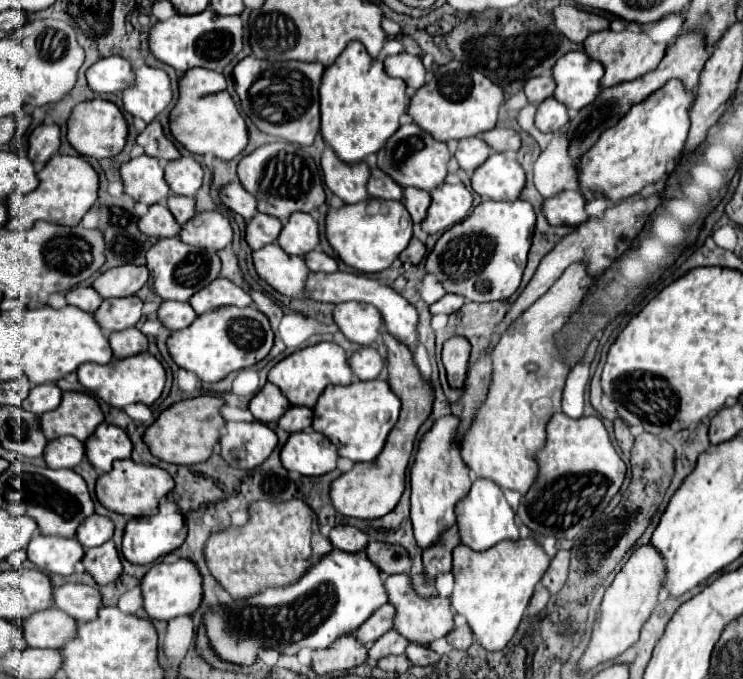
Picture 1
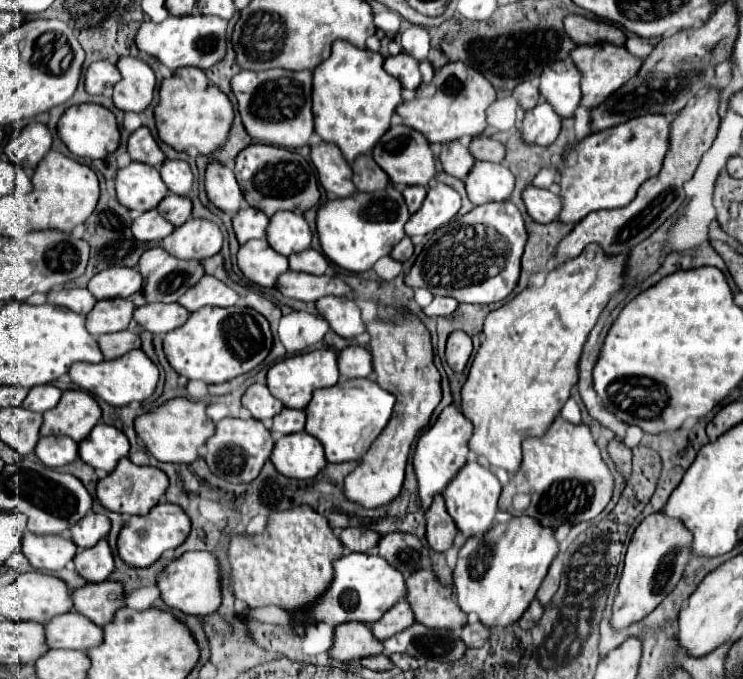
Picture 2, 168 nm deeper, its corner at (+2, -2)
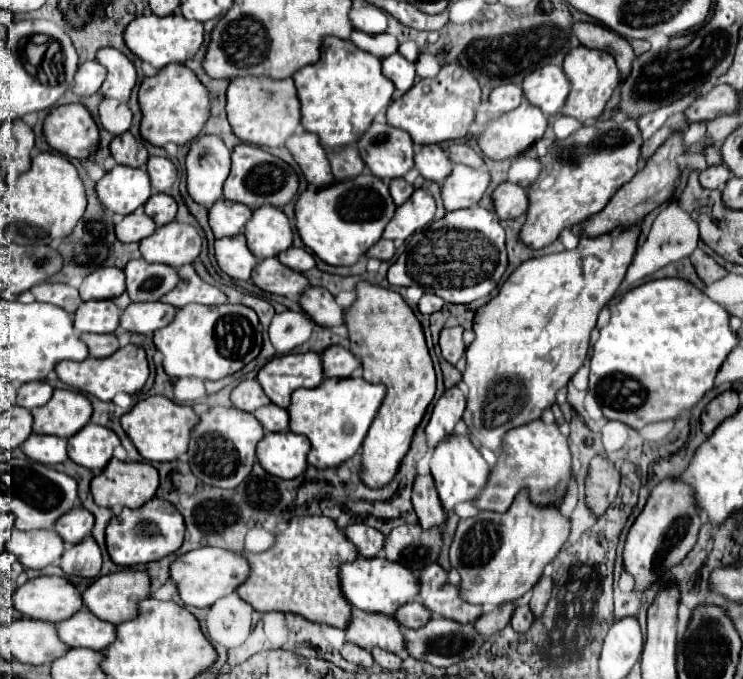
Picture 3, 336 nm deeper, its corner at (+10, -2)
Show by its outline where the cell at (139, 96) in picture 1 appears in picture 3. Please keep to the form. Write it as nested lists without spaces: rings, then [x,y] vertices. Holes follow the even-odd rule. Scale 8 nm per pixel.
[[[109,46],[97,52],[97,62],[107,68],[107,78],[101,86],[101,94],[107,98],[115,98],[119,102],[127,102],[137,82],[133,62],[125,54]]]

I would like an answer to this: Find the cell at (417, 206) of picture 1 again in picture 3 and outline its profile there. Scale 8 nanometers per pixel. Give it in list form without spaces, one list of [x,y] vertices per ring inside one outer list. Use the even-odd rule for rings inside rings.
[[[395,178],[395,180],[391,180],[389,182],[389,190],[391,190],[391,198],[393,198],[393,202],[397,204],[397,206],[401,206],[411,194],[413,194],[413,186],[411,184],[407,184],[403,178]]]

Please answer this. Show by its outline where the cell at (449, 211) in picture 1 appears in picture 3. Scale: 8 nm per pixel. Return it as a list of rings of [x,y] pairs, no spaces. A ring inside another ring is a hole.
[[[415,190],[403,206],[397,206],[395,216],[383,232],[383,238],[405,240],[423,226],[427,226],[435,216],[435,200],[425,190]]]

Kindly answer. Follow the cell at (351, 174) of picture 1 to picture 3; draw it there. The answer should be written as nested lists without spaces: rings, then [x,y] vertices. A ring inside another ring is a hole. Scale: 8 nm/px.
[[[297,132],[297,134],[293,134],[291,138],[285,140],[285,148],[291,152],[293,160],[297,162],[305,180],[311,186],[325,188],[325,186],[333,184],[331,166],[329,166],[325,150],[319,144],[317,134]]]

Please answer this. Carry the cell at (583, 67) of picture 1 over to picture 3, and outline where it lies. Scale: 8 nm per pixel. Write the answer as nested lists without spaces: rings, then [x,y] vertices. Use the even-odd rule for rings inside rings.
[[[541,66],[525,76],[521,88],[525,98],[541,108],[543,114],[559,114],[569,96],[571,84],[559,66]]]

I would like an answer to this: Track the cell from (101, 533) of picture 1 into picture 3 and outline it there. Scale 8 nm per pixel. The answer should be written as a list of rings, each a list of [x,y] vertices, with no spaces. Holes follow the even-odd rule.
[[[77,506],[69,510],[69,514],[63,514],[61,518],[57,518],[57,524],[53,528],[67,544],[77,544],[91,534],[93,522],[95,522],[93,514],[87,508]]]

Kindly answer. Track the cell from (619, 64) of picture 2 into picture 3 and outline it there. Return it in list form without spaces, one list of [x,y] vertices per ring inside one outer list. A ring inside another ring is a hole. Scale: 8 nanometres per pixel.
[[[579,46],[565,56],[563,72],[571,82],[571,92],[565,102],[565,110],[561,110],[561,114],[571,116],[581,124],[597,120],[603,114],[605,104],[611,98],[615,86],[619,84],[619,70],[617,70],[615,58],[603,50],[589,50],[585,46]]]

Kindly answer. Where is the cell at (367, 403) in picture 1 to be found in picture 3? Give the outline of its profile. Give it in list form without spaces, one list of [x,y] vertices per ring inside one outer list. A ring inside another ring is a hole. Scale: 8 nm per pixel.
[[[325,378],[317,388],[295,390],[287,408],[291,416],[289,430],[309,438],[311,450],[307,454],[307,462],[315,468],[333,468],[355,456],[383,398],[385,386],[365,382],[363,378]]]

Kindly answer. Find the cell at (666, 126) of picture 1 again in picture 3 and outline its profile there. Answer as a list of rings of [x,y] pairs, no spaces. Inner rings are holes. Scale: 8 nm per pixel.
[[[595,120],[595,124],[581,126],[565,140],[553,142],[547,154],[539,158],[543,164],[539,178],[527,188],[529,210],[521,226],[521,242],[531,250],[541,250],[555,242],[563,228],[601,212],[613,194],[637,174],[641,144],[643,138],[633,120]]]

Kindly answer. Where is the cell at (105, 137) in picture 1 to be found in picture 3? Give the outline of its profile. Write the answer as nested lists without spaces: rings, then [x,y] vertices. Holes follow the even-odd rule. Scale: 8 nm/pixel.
[[[81,103],[57,106],[43,122],[47,144],[69,158],[89,158],[99,144],[99,130]]]

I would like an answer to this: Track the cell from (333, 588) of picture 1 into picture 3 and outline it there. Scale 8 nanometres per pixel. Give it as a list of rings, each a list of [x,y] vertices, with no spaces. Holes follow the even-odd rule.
[[[385,556],[363,558],[341,566],[341,588],[345,598],[359,610],[393,614],[399,606],[415,600],[419,596],[419,578],[399,562],[389,562]]]

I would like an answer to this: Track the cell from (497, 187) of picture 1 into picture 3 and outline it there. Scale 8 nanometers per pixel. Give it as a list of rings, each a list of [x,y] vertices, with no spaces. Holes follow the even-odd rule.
[[[455,164],[453,172],[441,184],[441,198],[445,210],[459,210],[475,206],[489,186],[489,174],[463,164]]]

